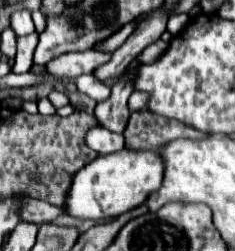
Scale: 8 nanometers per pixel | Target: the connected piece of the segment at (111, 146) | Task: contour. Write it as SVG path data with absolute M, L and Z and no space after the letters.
M92 127L86 131L84 135L84 143L98 151L100 155L108 155L108 153L116 153L120 149L124 149L124 137L118 133L112 133L104 127Z

